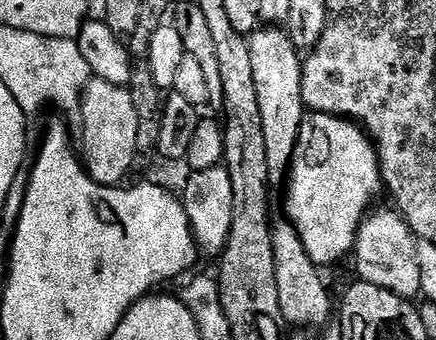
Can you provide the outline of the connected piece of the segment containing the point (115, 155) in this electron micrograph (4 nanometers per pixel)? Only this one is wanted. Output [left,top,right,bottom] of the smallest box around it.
[77,78,137,185]

